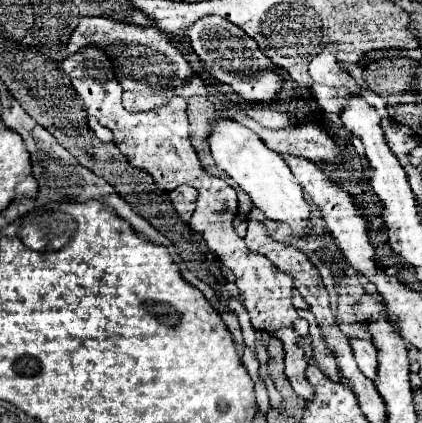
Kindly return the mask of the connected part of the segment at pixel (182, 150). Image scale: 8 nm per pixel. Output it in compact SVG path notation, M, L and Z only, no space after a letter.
M96 47L80 49L62 63L62 69L70 77L78 95L82 97L88 115L94 115L104 127L112 131L112 141L120 149L120 153L128 159L130 167L146 171L154 179L154 183L164 191L172 191L182 183L198 189L198 205L190 221L192 231L202 233L208 249L216 253L216 257L236 275L236 285L242 293L244 307L250 313L250 321L254 329L266 329L268 333L282 339L286 351L286 377L290 379L294 391L300 397L312 399L312 385L304 375L308 361L304 351L298 347L300 335L292 327L294 319L298 319L298 309L290 301L294 289L292 277L278 271L276 265L264 255L250 251L244 239L238 237L232 225L234 217L238 215L236 191L224 179L204 171L194 147L190 145L186 101L172 97L168 105L156 107L152 111L142 111L142 113L126 111L122 107L122 99L120 99L122 87L114 77L114 67L108 61L108 57Z

